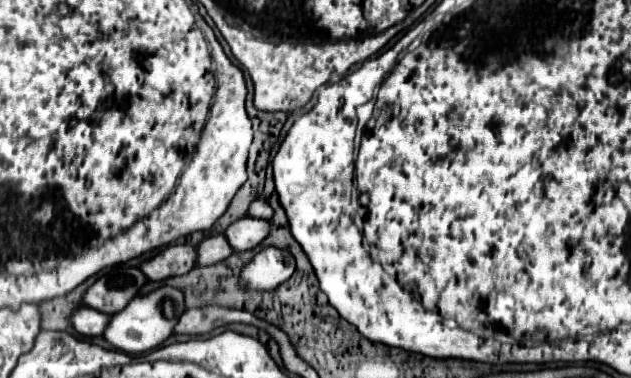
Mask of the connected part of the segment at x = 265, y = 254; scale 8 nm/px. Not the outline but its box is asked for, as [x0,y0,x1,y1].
[239,247,295,291]

